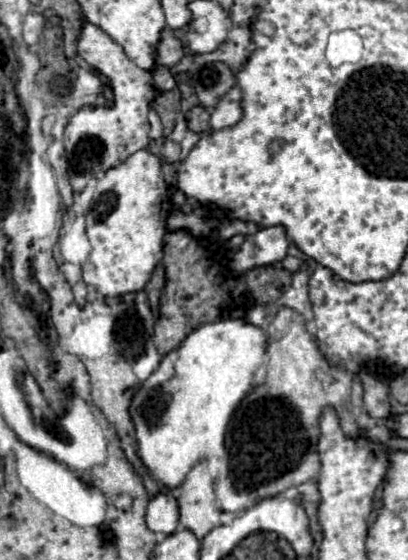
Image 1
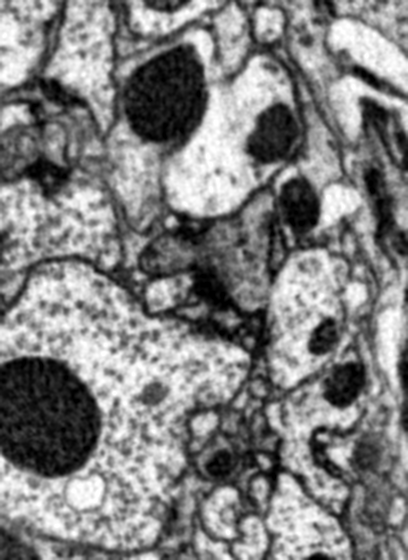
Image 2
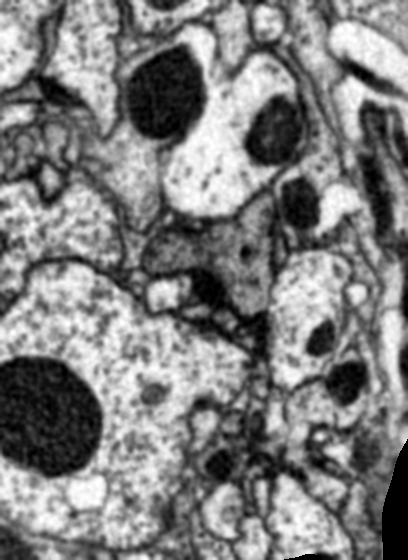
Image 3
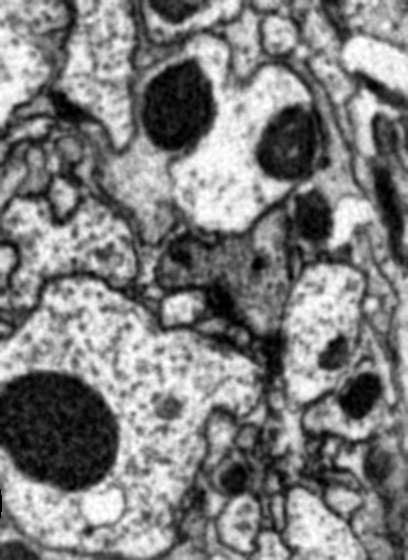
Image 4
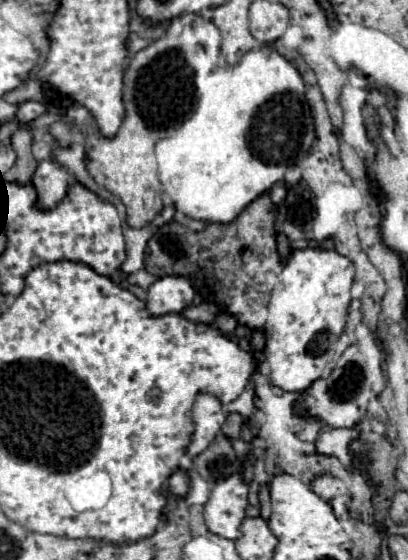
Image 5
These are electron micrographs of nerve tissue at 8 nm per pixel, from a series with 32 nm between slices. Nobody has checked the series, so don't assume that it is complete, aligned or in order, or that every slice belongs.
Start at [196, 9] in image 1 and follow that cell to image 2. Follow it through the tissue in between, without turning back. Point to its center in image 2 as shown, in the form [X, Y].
[223, 508]

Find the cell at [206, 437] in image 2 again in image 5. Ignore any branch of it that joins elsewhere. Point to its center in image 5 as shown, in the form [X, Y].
[209, 416]

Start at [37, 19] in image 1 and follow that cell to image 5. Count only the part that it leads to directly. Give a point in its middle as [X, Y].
[402, 506]

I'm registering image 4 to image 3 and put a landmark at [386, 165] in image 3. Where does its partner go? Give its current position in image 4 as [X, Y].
[399, 177]

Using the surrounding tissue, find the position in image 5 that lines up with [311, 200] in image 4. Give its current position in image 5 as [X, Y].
[298, 187]

